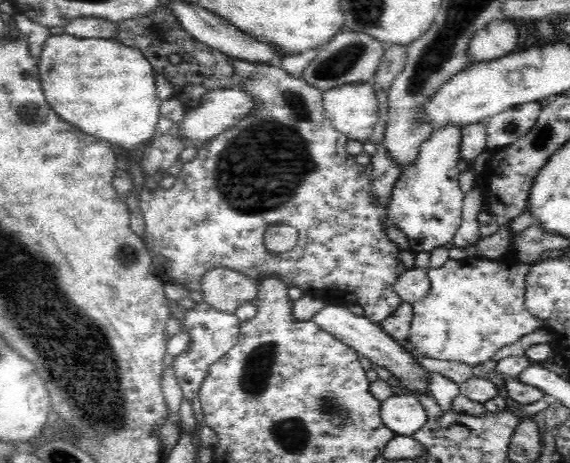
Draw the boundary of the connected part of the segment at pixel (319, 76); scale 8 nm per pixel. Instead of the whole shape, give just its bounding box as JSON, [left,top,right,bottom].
[301,30,387,92]

